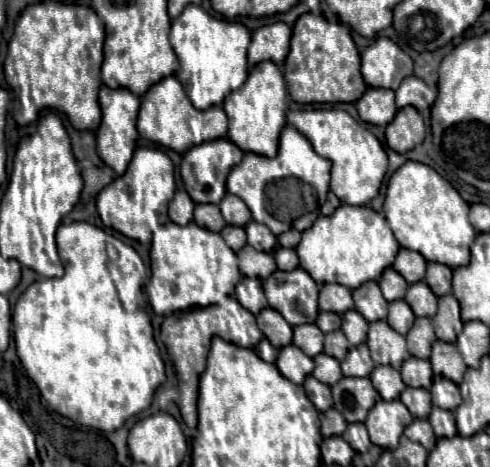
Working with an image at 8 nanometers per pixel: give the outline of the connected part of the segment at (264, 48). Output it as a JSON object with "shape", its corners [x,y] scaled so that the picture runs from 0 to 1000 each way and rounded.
{"shape":[[[573,45],[516,66],[508,101],[508,135],[520,139],[533,131],[557,131],[573,139],[582,131],[582,118],[590,113],[590,84],[594,58]]]}

